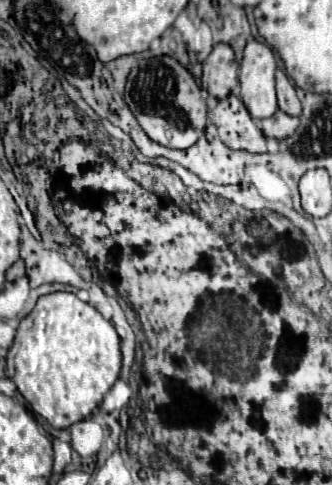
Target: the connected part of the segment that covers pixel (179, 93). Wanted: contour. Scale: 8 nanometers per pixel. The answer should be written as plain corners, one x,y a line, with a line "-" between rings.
153,57
139,61
139,65
135,65
129,73
125,103
147,137
159,145
187,149
205,133
207,105
201,97
201,89
197,87
193,75
173,57

